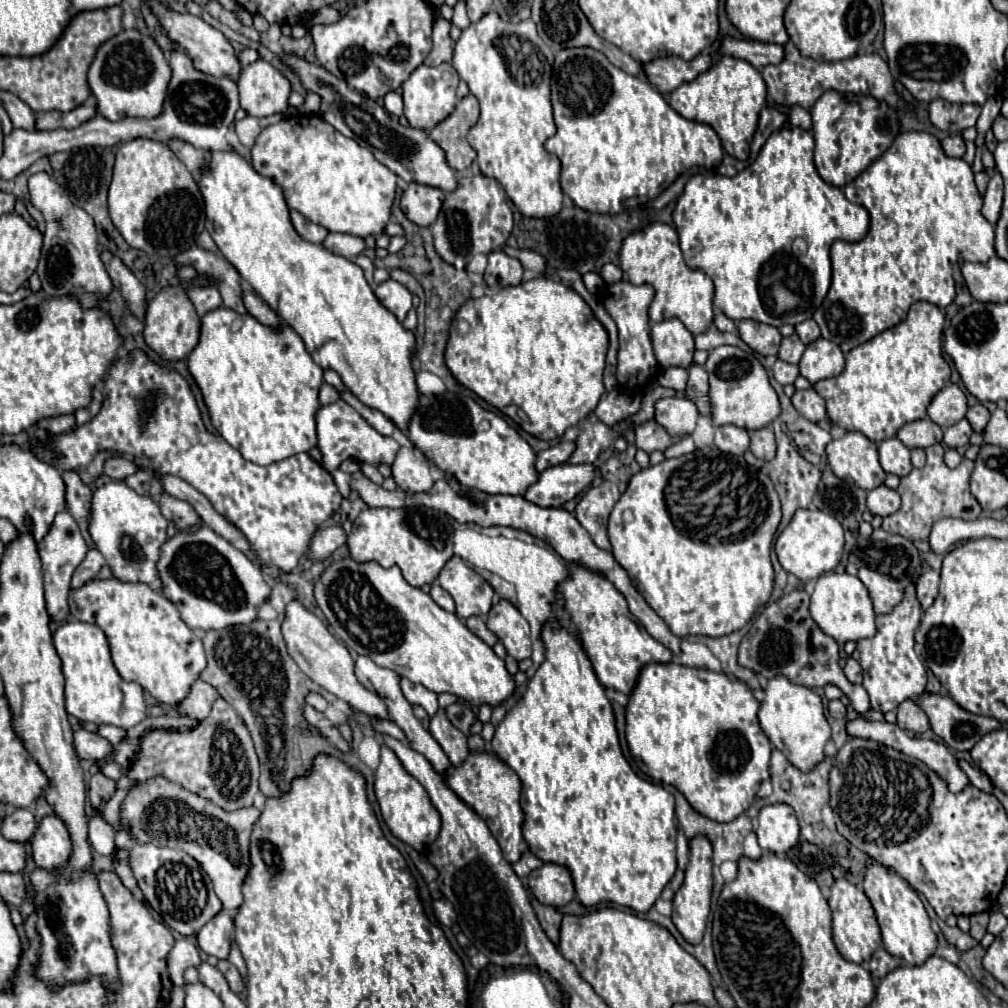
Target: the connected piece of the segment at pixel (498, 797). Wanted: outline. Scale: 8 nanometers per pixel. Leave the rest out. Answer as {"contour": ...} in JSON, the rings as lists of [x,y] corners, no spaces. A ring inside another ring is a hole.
{"contour":[[[492,752],[484,754],[472,754],[466,758],[466,762],[458,768],[450,766],[448,770],[448,786],[454,790],[454,794],[466,802],[490,828],[492,836],[498,840],[504,858],[514,864],[524,850],[528,850],[528,844],[522,834],[524,826],[524,810],[520,808],[520,780],[514,770],[510,770],[502,760],[498,760]]]}

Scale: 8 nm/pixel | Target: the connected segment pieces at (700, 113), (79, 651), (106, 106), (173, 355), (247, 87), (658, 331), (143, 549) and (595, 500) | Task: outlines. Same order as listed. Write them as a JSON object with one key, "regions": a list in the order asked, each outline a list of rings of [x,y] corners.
{"regions":[[[[732,56],[718,58],[706,72],[702,72],[692,82],[678,86],[670,94],[670,106],[680,116],[684,116],[686,120],[712,126],[720,136],[724,150],[738,160],[748,158],[750,142],[764,102],[766,102],[766,86],[758,68],[754,68],[746,60],[738,60]]],[[[78,620],[76,622],[66,622],[54,632],[54,646],[56,646],[58,656],[62,658],[62,672],[64,672],[64,680],[66,680],[66,712],[70,716],[76,716],[78,720],[94,722],[98,726],[112,724],[112,726],[120,726],[120,728],[126,728],[126,730],[146,718],[144,690],[138,684],[124,682],[120,678],[120,674],[116,672],[114,664],[112,664],[106,636],[98,626],[78,622]]],[[[122,30],[114,38],[106,40],[88,70],[88,84],[98,102],[98,112],[116,122],[126,116],[154,118],[162,112],[166,86],[170,82],[170,66],[162,50],[150,36],[138,30]]],[[[168,286],[152,302],[148,302],[144,316],[144,342],[162,360],[166,362],[184,360],[198,344],[198,336],[200,336],[200,318],[182,288]]],[[[256,60],[240,70],[238,76],[240,90],[240,108],[244,108],[250,116],[270,116],[276,112],[296,114],[288,106],[290,82],[268,62]]],[[[678,318],[654,324],[650,336],[654,346],[654,356],[662,368],[670,366],[688,368],[692,364],[692,354],[696,350],[694,336]]],[[[108,482],[108,486],[100,486],[94,490],[90,534],[92,534],[98,550],[106,558],[106,562],[112,570],[112,578],[116,578],[120,582],[148,584],[154,592],[160,592],[160,574],[156,574],[156,562],[160,560],[160,550],[162,550],[164,542],[168,540],[166,528],[168,528],[168,522],[160,514],[158,504],[148,496],[138,496],[132,488],[124,486],[124,482]]],[[[604,480],[600,486],[588,488],[574,508],[576,520],[588,530],[594,544],[602,550],[610,550],[606,524],[608,524],[610,510],[618,502],[618,498],[620,498],[618,486]]]]}

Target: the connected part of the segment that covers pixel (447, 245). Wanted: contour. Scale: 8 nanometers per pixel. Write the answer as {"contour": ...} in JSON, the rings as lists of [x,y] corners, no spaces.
{"contour":[[[482,174],[458,178],[456,190],[446,194],[438,220],[430,226],[430,230],[436,252],[458,270],[462,270],[476,254],[500,250],[512,232],[512,210],[508,206],[504,188],[496,178]]]}

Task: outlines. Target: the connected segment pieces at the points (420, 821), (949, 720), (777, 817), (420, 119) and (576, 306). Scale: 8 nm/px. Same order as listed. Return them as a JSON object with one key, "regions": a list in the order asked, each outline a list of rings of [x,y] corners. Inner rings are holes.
{"regions":[[[[382,746],[382,752],[380,752],[380,766],[376,770],[374,792],[376,792],[376,800],[380,804],[380,810],[382,810],[382,818],[396,838],[400,838],[404,844],[410,844],[416,850],[424,850],[426,846],[430,846],[436,840],[436,836],[440,832],[438,812],[430,804],[430,798],[428,798],[426,790],[420,786],[420,782],[416,782],[404,770],[400,760],[388,746]]],[[[922,692],[916,704],[926,712],[934,732],[954,750],[970,750],[984,734],[1000,728],[998,720],[976,716],[960,708],[950,696]]],[[[788,804],[764,806],[758,814],[758,844],[764,852],[784,856],[798,842],[798,818]]],[[[440,64],[436,68],[418,66],[410,74],[410,78],[402,84],[404,116],[408,118],[410,126],[422,128],[422,130],[432,130],[438,122],[442,122],[458,104],[458,98],[456,98],[458,82],[460,82],[460,78],[450,64]],[[430,80],[432,80],[432,84],[430,84]]],[[[538,276],[518,286],[502,288],[492,296],[464,302],[452,320],[444,360],[462,386],[512,418],[524,432],[540,440],[554,440],[594,412],[604,394],[602,372],[606,350],[608,334],[594,318],[590,306],[570,286]]]]}

